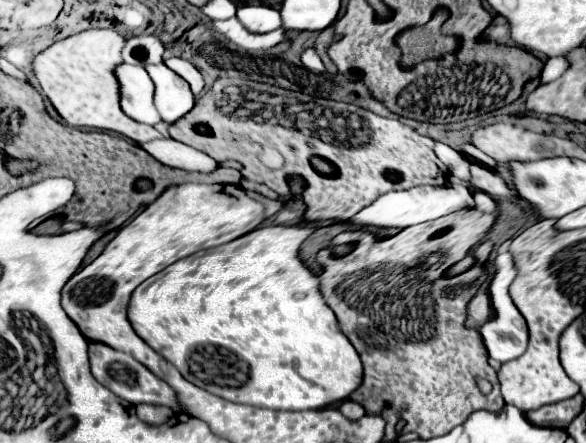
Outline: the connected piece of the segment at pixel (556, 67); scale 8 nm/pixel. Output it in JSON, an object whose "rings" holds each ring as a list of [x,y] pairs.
{"rings":[[[566,56],[548,58],[548,62],[546,62],[546,66],[544,66],[542,74],[540,74],[540,82],[542,82],[542,84],[548,84],[548,82],[560,78],[560,76],[564,74],[566,68],[568,68],[568,60],[566,60]]]}

